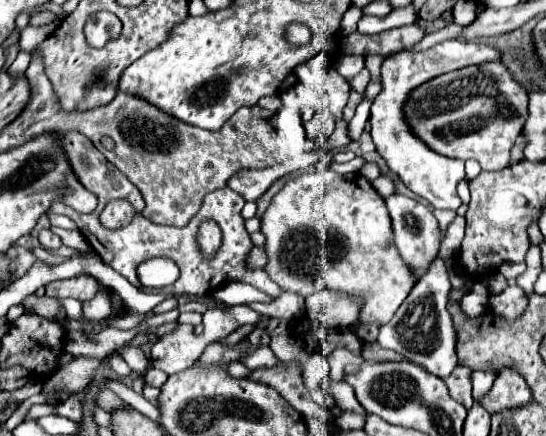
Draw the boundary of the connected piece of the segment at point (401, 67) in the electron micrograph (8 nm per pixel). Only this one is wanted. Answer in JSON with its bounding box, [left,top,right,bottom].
[370,40,500,210]

